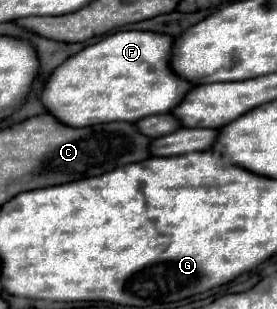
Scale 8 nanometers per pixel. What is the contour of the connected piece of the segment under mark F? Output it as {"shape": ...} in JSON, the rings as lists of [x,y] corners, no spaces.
{"shape":[[[116,32],[112,36],[106,36],[104,40],[86,46],[82,52],[74,54],[68,58],[62,66],[54,70],[50,80],[44,86],[42,92],[42,104],[46,110],[62,120],[68,126],[94,126],[94,124],[104,124],[104,122],[138,122],[140,118],[154,116],[154,114],[166,114],[172,112],[178,102],[182,102],[182,96],[188,94],[190,88],[182,78],[174,78],[170,74],[170,66],[166,66],[166,58],[170,58],[170,34],[160,34],[160,32]]]}

